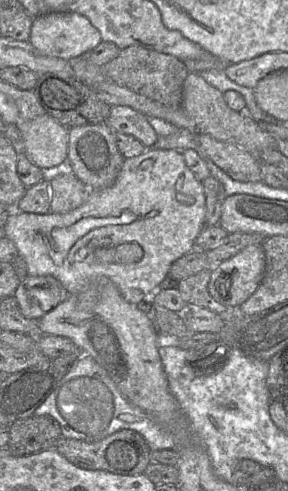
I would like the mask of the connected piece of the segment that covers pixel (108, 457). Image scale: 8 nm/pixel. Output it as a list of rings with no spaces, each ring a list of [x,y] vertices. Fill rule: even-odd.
[[[123,429],[97,442],[61,437],[54,448],[75,466],[87,470],[102,470],[118,475],[143,474],[151,463],[151,449],[136,431]]]

